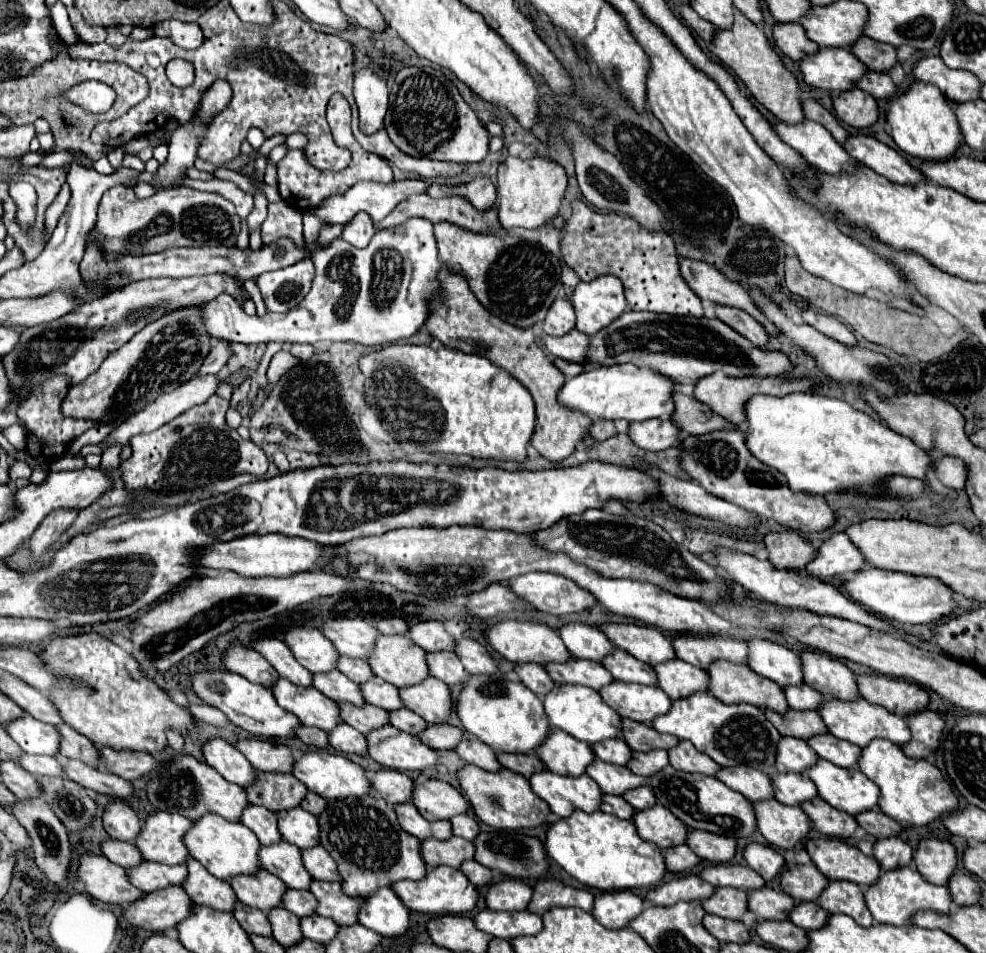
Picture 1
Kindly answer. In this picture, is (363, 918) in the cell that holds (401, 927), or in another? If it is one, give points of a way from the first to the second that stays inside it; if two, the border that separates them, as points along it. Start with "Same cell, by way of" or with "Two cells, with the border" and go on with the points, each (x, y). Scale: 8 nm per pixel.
Same cell, by way of (390, 929)

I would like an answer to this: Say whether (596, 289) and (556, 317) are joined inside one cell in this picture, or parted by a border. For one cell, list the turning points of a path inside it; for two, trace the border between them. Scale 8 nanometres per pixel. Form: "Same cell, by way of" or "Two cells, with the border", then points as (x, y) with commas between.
Two cells, with the border (569, 296), (569, 299), (571, 301), (571, 304), (573, 305), (576, 314), (576, 329)

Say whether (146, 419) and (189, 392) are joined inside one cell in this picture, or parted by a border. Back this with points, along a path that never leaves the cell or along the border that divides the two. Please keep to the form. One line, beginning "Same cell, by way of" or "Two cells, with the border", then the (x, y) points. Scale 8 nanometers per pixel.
Same cell, by way of (166, 402)

